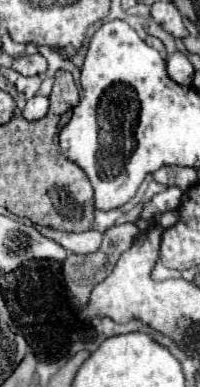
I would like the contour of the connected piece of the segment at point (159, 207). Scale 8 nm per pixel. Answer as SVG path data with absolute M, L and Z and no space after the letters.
M172 186L172 188L168 188L166 192L154 196L154 198L150 200L150 204L146 206L146 210L142 212L142 216L136 220L136 224L140 226L140 230L146 230L146 228L148 228L146 220L152 218L154 214L166 212L166 210L172 210L172 208L178 208L180 202L182 202L182 196L184 196L184 190L182 190L182 188L176 188L176 186Z

